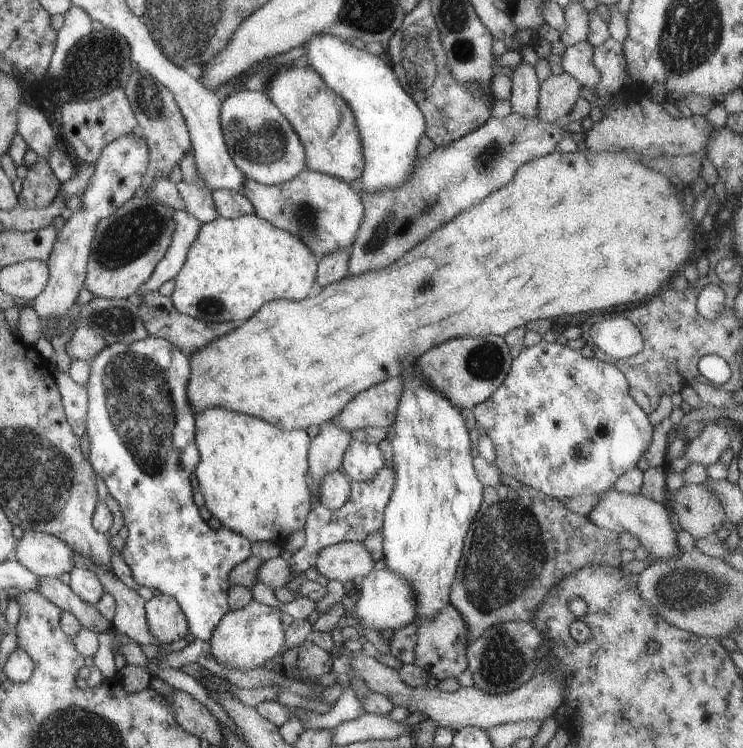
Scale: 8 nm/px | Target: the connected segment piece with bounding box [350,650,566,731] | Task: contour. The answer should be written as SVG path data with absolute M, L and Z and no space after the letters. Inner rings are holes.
M364 650L354 654L350 668L358 678L362 678L368 684L371 691L380 693L384 698L392 700L395 707L404 707L410 714L420 712L427 719L434 720L440 727L446 727L453 731L459 731L464 727L478 727L485 731L488 728L498 726L498 724L510 724L510 722L520 722L521 720L540 720L542 722L555 715L562 702L566 701L564 676L560 672L538 674L520 688L506 694L488 694L488 692L482 692L480 688L475 686L460 687L454 692L444 692L438 687L412 688L408 684L404 684L398 670L370 657Z

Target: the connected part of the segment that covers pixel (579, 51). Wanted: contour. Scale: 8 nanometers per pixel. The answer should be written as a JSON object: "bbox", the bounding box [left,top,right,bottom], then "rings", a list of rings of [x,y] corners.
{"bbox":[561,41,602,89],"rings":[[[587,41],[567,47],[561,65],[582,87],[594,89],[602,78],[593,61],[593,48]]]}

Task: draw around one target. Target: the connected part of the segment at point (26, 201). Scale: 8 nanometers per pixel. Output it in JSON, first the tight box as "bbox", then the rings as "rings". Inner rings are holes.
{"bbox":[18,156,61,210],"rings":[[[39,156],[38,160],[27,168],[18,205],[25,209],[42,210],[46,206],[51,206],[54,198],[58,196],[60,187],[61,182],[54,175],[48,160]]]}

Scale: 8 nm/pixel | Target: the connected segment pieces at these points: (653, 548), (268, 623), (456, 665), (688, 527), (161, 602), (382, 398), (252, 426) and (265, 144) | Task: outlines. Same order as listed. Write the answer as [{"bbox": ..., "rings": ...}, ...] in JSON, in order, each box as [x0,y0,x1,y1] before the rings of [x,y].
[{"bbox":[587,489,681,562],"rings":[[[615,489],[606,490],[600,496],[600,502],[588,512],[587,516],[596,526],[612,531],[632,532],[638,536],[640,545],[648,550],[650,562],[670,560],[681,556],[680,546],[676,542],[676,528],[670,522],[670,516],[659,502],[648,500],[642,495],[624,494]]]},{"bbox":[210,601,286,671],"rings":[[[250,601],[244,607],[228,611],[212,632],[210,654],[224,668],[246,671],[272,660],[284,648],[286,637],[282,625],[282,612],[278,607]]]},{"bbox":[389,603,468,681],"rings":[[[452,603],[432,620],[415,617],[410,624],[395,630],[389,644],[392,656],[396,656],[404,665],[420,666],[430,674],[430,678],[439,681],[456,678],[466,670],[468,645],[468,626]]]},{"bbox":[669,483,727,541],"rings":[[[685,483],[671,496],[669,505],[681,528],[697,541],[727,526],[720,500],[706,483]]]},{"bbox":[145,594,188,646],"rings":[[[158,594],[145,602],[148,630],[158,646],[171,644],[188,634],[188,622],[178,601],[168,594]]]},{"bbox":[333,375,404,432],"rings":[[[399,375],[359,392],[333,420],[348,432],[360,428],[388,428],[396,418],[404,380]]]},{"bbox":[195,408,312,546],"rings":[[[208,408],[195,415],[196,446],[199,462],[195,473],[211,516],[218,518],[221,526],[244,534],[251,543],[274,542],[284,546],[294,532],[304,530],[309,512],[311,490],[308,486],[308,454],[312,439],[306,429],[282,430],[268,420],[228,412],[224,408]]]},{"bbox":[220,90,307,185],"rings":[[[240,90],[230,94],[222,102],[220,120],[228,152],[246,179],[276,185],[307,169],[304,145],[265,92]]]}]

